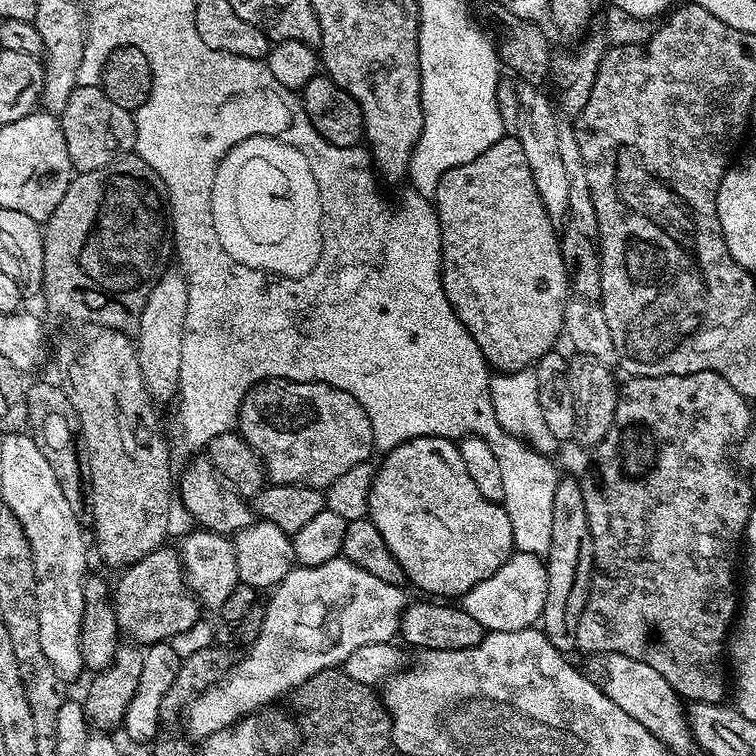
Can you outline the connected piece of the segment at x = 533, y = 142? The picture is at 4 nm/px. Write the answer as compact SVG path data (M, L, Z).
M521 83L516 88L517 102L520 104L519 123L514 128L514 134L522 142L522 151L526 153L526 166L530 166L530 174L534 178L534 186L538 186L538 198L542 198L542 206L548 211L548 215L553 218L559 216L567 217L570 206L570 181L566 179L566 169L562 167L562 157L558 154L558 130L561 121L558 117L557 109L548 101L548 96L535 84Z

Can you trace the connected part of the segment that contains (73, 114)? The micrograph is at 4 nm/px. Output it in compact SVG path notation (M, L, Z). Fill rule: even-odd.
M77 86L70 94L70 102L66 102L66 110L59 113L58 119L66 138L66 150L70 150L70 162L77 173L98 170L119 156L131 153L136 147L135 115L110 102L110 98L106 98L103 88L99 86Z

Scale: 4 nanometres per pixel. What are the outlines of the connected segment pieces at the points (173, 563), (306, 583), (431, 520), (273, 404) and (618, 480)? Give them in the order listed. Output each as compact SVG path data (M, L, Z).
M168 547L156 548L145 560L128 565L119 573L120 581L110 592L112 609L121 633L140 646L171 641L172 636L189 630L202 620L200 601L188 588L179 551Z
M343 558L324 562L322 566L293 567L269 595L273 596L268 600L264 621L260 624L260 637L249 646L248 653L241 660L239 657L235 661L234 667L224 679L211 684L188 705L186 716L188 715L189 728L194 732L202 730L200 733L204 734L221 731L222 724L216 721L216 716L239 721L253 711L252 703L255 700L264 704L260 706L271 705L268 704L271 700L278 699L288 690L290 692L298 688L299 684L314 674L343 665L344 660L350 658L354 650L358 650L358 646L389 643L393 639L392 635L395 637L400 631L400 615L406 607L406 599L400 591L397 585L382 582L382 578L366 574L366 570Z
M419 436L413 440L407 440L399 444L397 448L389 450L381 460L384 461L379 461L376 477L372 479L367 519L372 520L374 526L378 526L378 534L382 534L382 539L386 541L386 546L390 546L390 554L394 554L394 558L398 558L398 566L402 566L409 585L412 583L414 587L421 588L424 591L421 593L427 594L432 598L460 598L474 586L478 586L478 582L490 578L490 574L494 574L507 562L508 557L514 551L510 518L505 514L503 507L497 501L482 498L481 492L478 491L478 486L474 486L474 478L470 478L470 470L466 470L466 462L462 462L462 454L459 447L449 437Z
M261 380L259 384L252 386L251 390L244 395L244 401L240 403L238 433L260 456L260 461L264 463L267 479L274 484L304 484L308 488L327 490L334 482L334 478L342 478L342 474L346 474L346 470L365 463L371 457L368 455L373 455L374 452L372 420L366 414L366 410L358 402L358 398L354 398L349 392L331 388L329 384L311 384L310 382L298 382L297 380Z
M695 372L694 374L686 374L685 376L642 376L633 375L628 381L619 385L616 393L616 409L614 410L614 422L610 426L610 430L606 434L606 438L602 438L602 442L596 445L594 455L596 455L596 469L592 472L592 485L589 483L584 490L584 501L586 502L586 518L590 522L590 538L592 539L592 550L590 553L591 559L596 559L596 572L591 573L592 589L588 591L588 601L582 610L582 618L578 622L578 638L576 639L576 648L584 652L596 652L595 654L607 654L610 652L617 652L623 656L633 656L636 660L646 660L650 664L657 666L663 665L664 656L673 664L674 667L680 668L684 664L684 688L685 693L696 692L695 699L706 704L715 704L723 701L724 697L724 672L726 676L726 664L720 661L720 655L723 657L726 652L726 641L730 636L730 629L733 627L734 621L738 616L738 580L736 584L736 555L741 555L742 541L744 540L744 531L748 525L748 516L754 511L754 504L752 504L753 493L749 491L743 483L741 483L742 476L735 467L734 469L728 465L728 447L735 445L737 442L743 440L745 434L748 432L748 426L753 419L753 408L749 401L745 400L742 394L738 394L738 390L734 390L734 386L730 386L730 382L726 382L726 378L722 378L713 372Z

